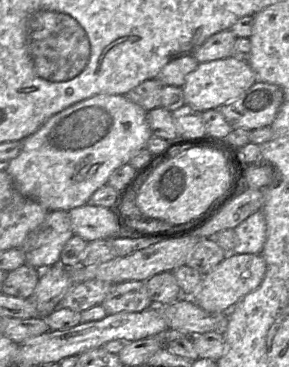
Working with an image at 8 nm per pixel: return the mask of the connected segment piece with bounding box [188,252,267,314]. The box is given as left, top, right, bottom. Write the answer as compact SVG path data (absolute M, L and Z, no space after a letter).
M227 253L215 268L206 274L196 293L191 298L197 305L209 313L227 314L244 296L254 291L262 282L267 270L261 254Z

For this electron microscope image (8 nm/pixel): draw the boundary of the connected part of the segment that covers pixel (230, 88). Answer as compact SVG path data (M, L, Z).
M232 56L201 62L188 73L182 85L185 103L199 111L219 108L237 98L257 81L256 74L248 62Z

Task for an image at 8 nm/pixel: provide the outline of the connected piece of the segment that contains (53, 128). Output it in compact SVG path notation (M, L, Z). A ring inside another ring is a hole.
M96 94L54 114L38 130L23 139L20 153L9 160L6 172L22 195L38 202L47 211L70 211L88 203L94 191L107 184L116 168L128 163L136 151L146 147L151 136L147 111L143 107L125 95Z

